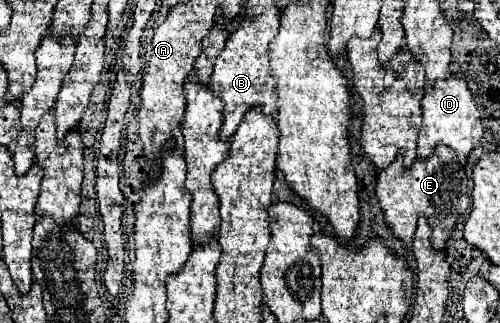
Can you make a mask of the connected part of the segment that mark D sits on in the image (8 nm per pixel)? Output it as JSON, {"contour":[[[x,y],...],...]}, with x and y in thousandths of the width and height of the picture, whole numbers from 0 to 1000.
{"contour":[[[900,238],[888,251],[872,251],[864,269],[856,269],[844,307],[844,362],[848,375],[836,424],[836,492],[856,492],[876,443],[896,449],[916,486],[936,486],[940,467],[960,443],[968,412],[960,350],[928,245]]]}

